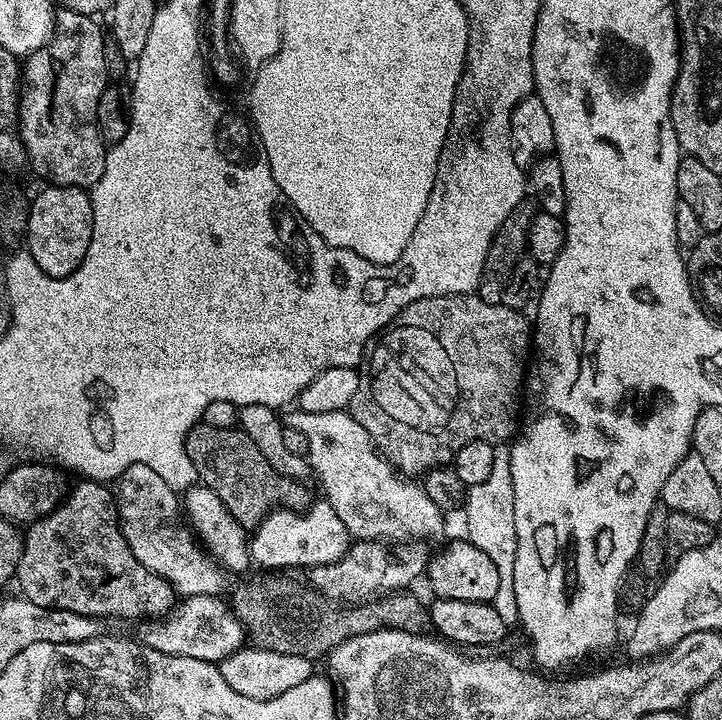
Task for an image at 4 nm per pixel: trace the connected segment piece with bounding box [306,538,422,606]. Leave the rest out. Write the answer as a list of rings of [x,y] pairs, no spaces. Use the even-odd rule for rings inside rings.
[[[368,538],[363,542],[353,543],[344,557],[333,564],[315,564],[313,568],[307,569],[307,583],[320,595],[341,606],[365,604],[367,600],[381,594],[407,589],[408,583],[419,572],[421,575],[422,564],[416,560],[407,560],[404,556],[395,560],[394,557],[388,556],[386,549],[379,548],[376,544],[379,543],[375,539]]]

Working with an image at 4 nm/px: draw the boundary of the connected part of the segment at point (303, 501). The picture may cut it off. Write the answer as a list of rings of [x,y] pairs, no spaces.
[[[198,422],[188,432],[184,443],[188,460],[194,462],[194,470],[203,487],[214,490],[226,506],[228,513],[245,528],[255,530],[269,512],[277,508],[289,508],[302,512],[313,503],[314,496],[308,493],[308,484],[286,478],[266,462],[262,450],[254,446],[249,436],[239,427],[223,428]]]

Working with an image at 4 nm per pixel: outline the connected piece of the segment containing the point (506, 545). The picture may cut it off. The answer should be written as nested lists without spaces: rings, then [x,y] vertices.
[[[506,444],[494,446],[493,469],[482,483],[469,485],[465,493],[466,538],[493,562],[498,573],[498,594],[492,603],[501,615],[502,622],[512,626],[519,621],[517,599],[514,595],[514,562],[517,554],[517,527],[514,526],[514,488],[510,476],[511,447]]]

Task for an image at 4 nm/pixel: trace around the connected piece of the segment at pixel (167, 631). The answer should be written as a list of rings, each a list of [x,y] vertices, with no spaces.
[[[194,595],[177,603],[172,610],[159,618],[143,621],[137,637],[141,643],[160,653],[171,656],[197,658],[219,664],[230,654],[243,647],[246,642],[246,629],[243,621],[232,612],[231,608],[219,595]]]

